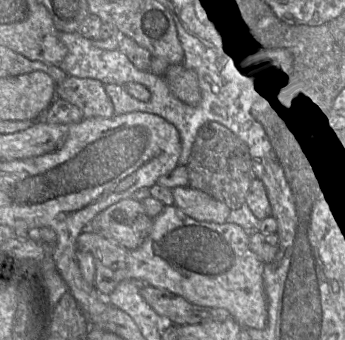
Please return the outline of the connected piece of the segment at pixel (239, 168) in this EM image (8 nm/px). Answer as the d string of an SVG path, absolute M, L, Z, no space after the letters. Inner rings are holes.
M217 122L204 124L198 131L187 163L188 186L207 193L236 210L246 203L252 181L256 178L248 146L227 127Z

